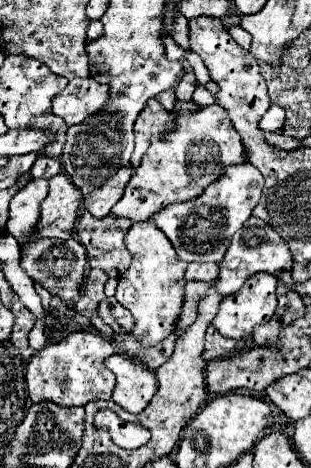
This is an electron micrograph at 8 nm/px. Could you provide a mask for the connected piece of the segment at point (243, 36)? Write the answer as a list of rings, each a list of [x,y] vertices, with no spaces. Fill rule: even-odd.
[[[231,26],[231,28],[229,28],[229,32],[231,32],[231,36],[235,38],[235,42],[237,42],[237,44],[241,44],[245,50],[251,46],[251,36],[249,36],[249,32],[241,30],[239,26]]]

